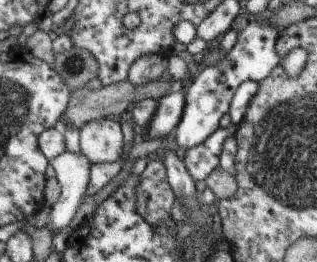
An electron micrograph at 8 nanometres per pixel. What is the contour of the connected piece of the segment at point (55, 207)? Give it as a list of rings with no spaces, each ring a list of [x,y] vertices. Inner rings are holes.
[[[65,151],[61,156],[49,160],[60,184],[61,190],[56,202],[50,206],[50,221],[47,227],[53,232],[67,229],[73,222],[81,200],[86,196],[91,184],[91,167],[89,156],[83,152],[73,154]]]

